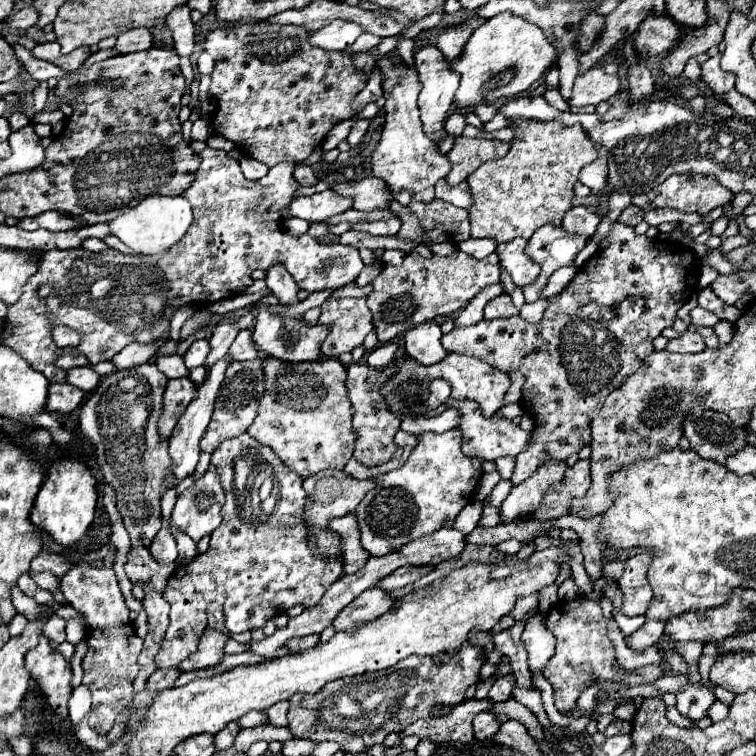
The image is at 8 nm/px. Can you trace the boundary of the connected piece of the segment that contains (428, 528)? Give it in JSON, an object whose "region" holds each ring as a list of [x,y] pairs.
{"region":[[[453,428],[445,434],[425,432],[417,438],[419,438],[419,444],[413,450],[413,454],[409,456],[409,460],[399,470],[391,470],[391,472],[379,476],[377,478],[379,486],[375,490],[371,490],[363,498],[363,502],[355,508],[355,516],[357,516],[359,528],[361,528],[361,544],[371,556],[383,556],[383,554],[395,552],[403,544],[407,544],[415,538],[433,534],[435,530],[439,530],[443,526],[453,526],[457,514],[471,502],[473,490],[483,474],[481,460],[465,456],[461,452],[461,430],[459,428]]]}

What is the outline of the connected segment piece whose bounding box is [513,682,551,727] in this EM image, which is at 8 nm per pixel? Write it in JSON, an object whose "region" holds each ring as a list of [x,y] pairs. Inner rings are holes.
{"region":[[[513,684],[513,696],[515,699],[526,707],[529,707],[531,712],[536,715],[538,722],[543,727],[550,727],[551,722],[548,720],[546,712],[542,706],[541,693],[538,689],[523,689]]]}

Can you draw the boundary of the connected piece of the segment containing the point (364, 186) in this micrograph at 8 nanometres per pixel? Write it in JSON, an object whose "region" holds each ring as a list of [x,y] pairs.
{"region":[[[367,176],[363,180],[357,182],[343,182],[333,186],[335,192],[343,194],[343,196],[353,196],[355,198],[355,210],[363,210],[363,212],[371,212],[371,210],[389,210],[391,202],[393,202],[393,194],[391,188],[375,178],[375,176]]]}

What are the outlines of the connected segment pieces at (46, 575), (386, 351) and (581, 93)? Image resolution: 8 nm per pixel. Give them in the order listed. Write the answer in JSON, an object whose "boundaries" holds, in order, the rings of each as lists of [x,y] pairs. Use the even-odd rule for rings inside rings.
{"boundaries":[[[[37,572],[37,574],[31,574],[31,576],[33,576],[35,584],[39,588],[43,588],[43,590],[51,590],[53,592],[57,588],[57,584],[59,584],[59,580],[51,572]]],[[[388,342],[379,346],[377,349],[369,353],[367,363],[374,368],[383,368],[387,366],[393,358],[398,349],[397,342]],[[394,356],[394,357],[393,357]]],[[[595,66],[587,74],[577,76],[575,86],[573,86],[573,106],[589,106],[589,104],[599,104],[603,100],[609,100],[621,92],[621,80],[617,74],[605,74],[603,68]]]]}

